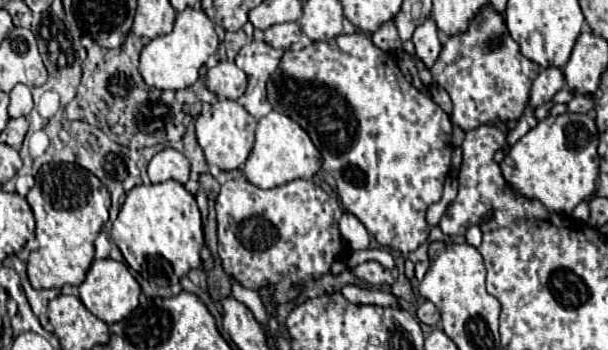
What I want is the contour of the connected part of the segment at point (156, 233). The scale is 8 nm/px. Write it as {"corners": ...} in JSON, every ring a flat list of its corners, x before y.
{"corners":[[174,180,140,184,130,190,118,218,112,224,110,236,122,250,128,266,156,286,178,284,188,270,202,266,200,248,204,244,204,236,196,198,192,198,192,194]]}

